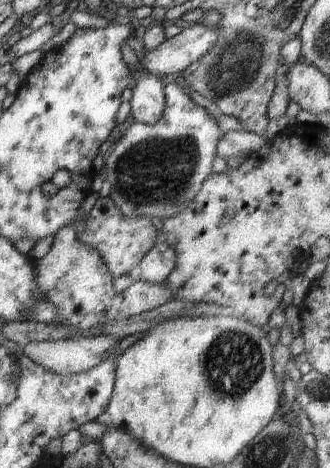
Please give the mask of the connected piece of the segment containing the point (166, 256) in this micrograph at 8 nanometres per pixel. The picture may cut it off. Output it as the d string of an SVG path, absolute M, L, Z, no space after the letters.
M157 243L138 266L141 281L154 284L164 283L176 267L174 249L166 243Z

